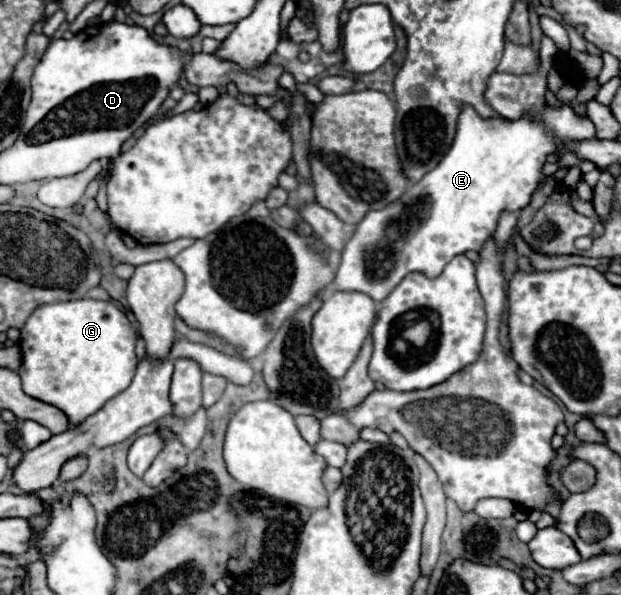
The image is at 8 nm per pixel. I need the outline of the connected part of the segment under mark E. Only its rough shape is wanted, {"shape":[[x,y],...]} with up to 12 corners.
{"shape":[[466,105],[438,167],[368,211],[332,289],[384,301],[436,279],[520,211],[570,107],[480,119]]}

